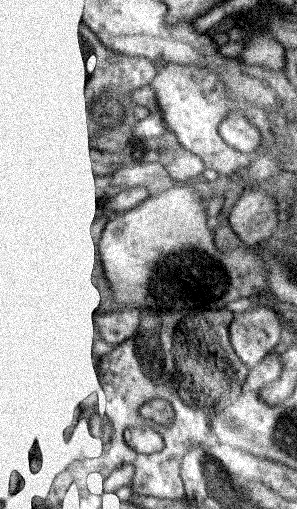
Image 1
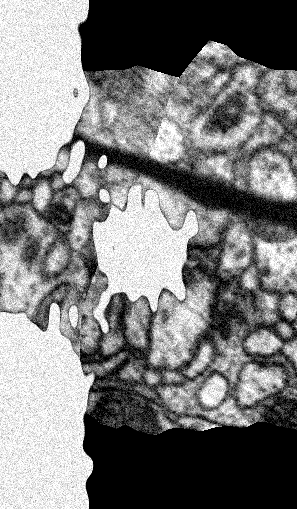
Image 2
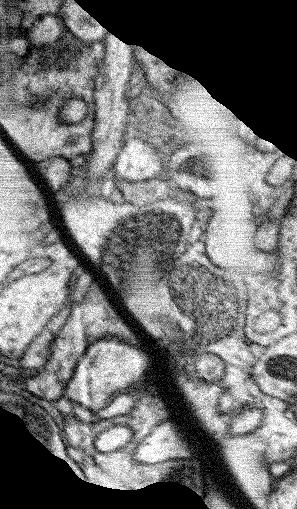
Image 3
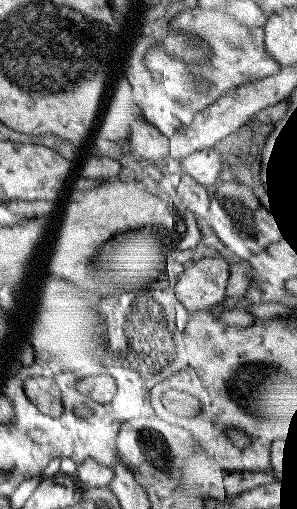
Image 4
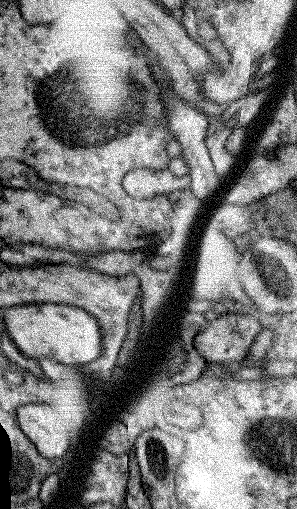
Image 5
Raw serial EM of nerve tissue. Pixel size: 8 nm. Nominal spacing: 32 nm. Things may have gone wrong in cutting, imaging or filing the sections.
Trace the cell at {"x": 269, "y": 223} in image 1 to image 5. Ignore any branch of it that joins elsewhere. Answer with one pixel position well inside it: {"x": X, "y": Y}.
{"x": 233, "y": 221}

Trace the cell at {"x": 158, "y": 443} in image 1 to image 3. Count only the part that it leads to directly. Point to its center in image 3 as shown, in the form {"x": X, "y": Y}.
{"x": 247, "y": 422}

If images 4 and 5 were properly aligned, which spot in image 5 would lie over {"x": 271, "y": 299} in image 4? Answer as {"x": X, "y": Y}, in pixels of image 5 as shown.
{"x": 295, "y": 356}

